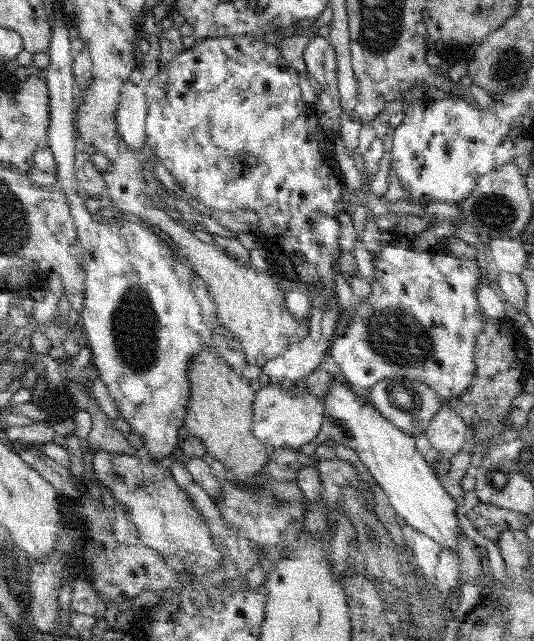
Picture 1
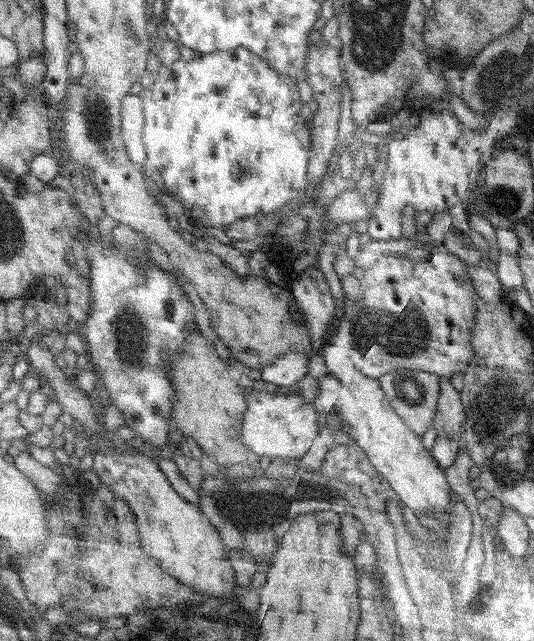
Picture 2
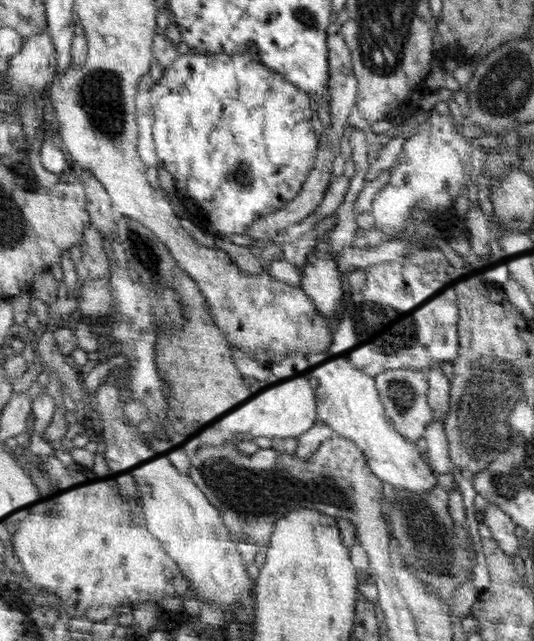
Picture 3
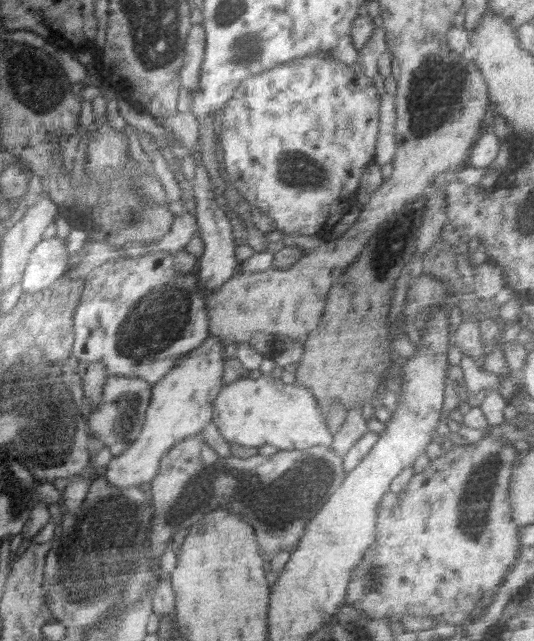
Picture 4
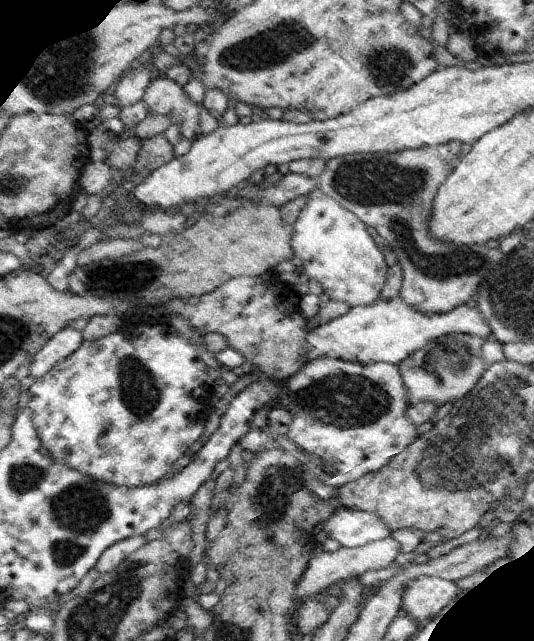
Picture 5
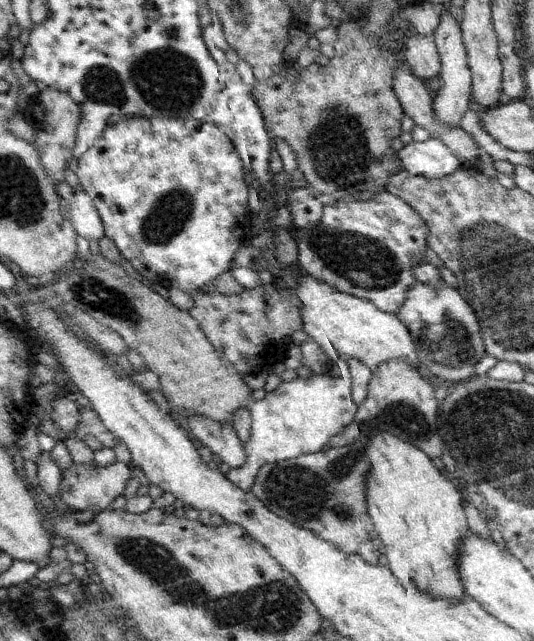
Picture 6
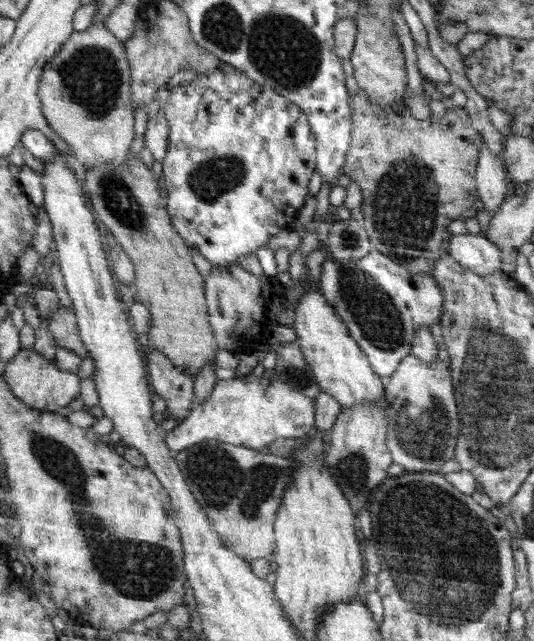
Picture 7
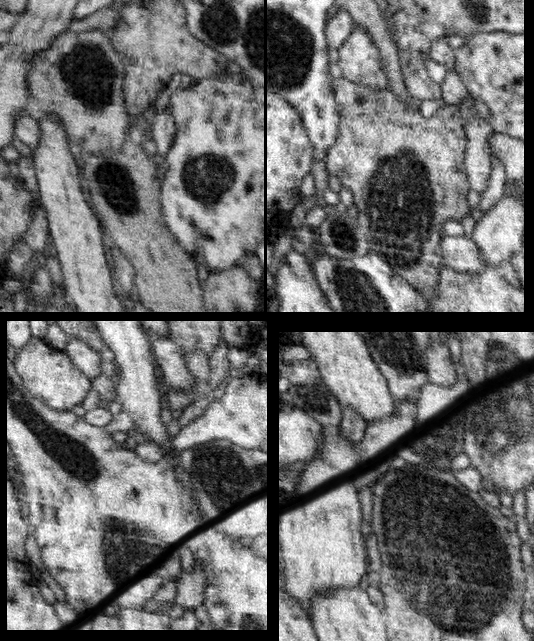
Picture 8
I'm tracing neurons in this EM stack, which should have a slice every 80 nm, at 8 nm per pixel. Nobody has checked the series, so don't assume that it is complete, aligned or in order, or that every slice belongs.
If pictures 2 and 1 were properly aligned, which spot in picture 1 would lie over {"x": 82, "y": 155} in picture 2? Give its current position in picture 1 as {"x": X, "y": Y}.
{"x": 86, "y": 146}

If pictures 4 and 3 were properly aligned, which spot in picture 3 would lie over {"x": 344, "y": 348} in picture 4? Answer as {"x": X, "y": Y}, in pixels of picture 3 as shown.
{"x": 193, "y": 356}

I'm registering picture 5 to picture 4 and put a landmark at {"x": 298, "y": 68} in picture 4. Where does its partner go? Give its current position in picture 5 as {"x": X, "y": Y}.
{"x": 63, "y": 459}

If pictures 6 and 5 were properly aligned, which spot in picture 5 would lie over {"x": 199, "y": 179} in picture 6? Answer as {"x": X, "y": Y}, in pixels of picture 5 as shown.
{"x": 150, "y": 428}

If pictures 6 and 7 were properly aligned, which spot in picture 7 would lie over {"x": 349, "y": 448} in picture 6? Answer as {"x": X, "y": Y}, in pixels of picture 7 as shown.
{"x": 287, "y": 461}

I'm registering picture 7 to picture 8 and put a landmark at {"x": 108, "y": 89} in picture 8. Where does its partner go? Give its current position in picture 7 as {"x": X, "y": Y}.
{"x": 110, "y": 94}

